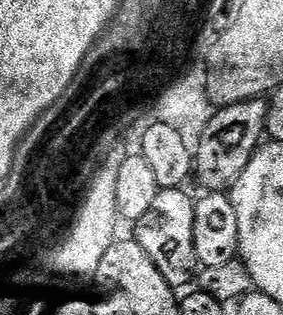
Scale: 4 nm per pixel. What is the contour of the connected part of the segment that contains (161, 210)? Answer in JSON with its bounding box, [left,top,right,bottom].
[133,188,199,287]

